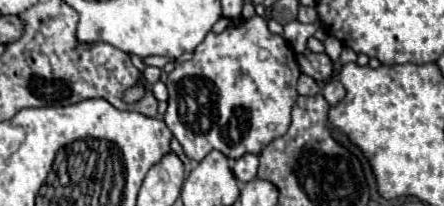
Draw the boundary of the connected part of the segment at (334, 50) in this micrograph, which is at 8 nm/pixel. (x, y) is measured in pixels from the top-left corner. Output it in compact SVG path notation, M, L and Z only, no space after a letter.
M329 36L325 41L324 41L324 47L325 47L325 52L333 62L338 61L341 52L343 50L343 47L341 43L333 36Z

